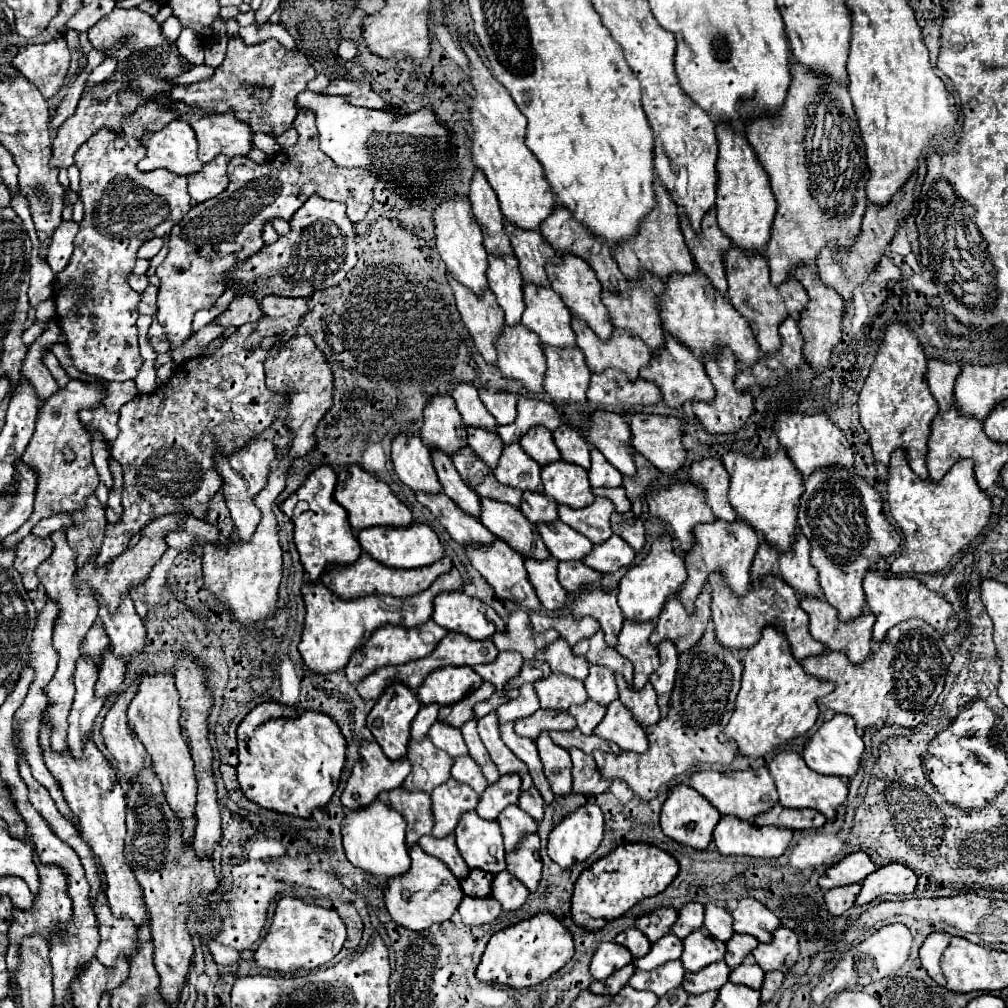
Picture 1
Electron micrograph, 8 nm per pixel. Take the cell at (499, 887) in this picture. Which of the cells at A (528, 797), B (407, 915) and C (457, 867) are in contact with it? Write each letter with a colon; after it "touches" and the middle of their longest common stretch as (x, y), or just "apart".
A: apart
B: apart
C: apart

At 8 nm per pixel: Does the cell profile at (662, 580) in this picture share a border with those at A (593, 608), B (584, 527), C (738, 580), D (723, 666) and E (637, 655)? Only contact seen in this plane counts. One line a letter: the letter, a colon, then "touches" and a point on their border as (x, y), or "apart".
A: touches (619, 605)
B: apart
C: touches (686, 573)
D: apart
E: touches (640, 620)

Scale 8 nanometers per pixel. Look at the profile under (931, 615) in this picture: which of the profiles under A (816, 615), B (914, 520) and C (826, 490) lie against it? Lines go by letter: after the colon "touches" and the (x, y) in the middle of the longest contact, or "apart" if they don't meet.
A: touches (874, 620)
B: touches (898, 575)
C: touches (862, 586)

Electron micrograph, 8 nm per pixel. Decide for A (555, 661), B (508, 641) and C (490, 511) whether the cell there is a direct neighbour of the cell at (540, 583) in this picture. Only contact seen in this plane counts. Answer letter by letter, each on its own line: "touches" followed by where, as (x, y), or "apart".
A: apart
B: apart
C: touches (537, 558)

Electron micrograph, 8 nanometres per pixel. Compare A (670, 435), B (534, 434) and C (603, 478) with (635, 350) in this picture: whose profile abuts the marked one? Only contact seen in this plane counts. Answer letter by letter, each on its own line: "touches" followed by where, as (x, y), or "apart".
A: apart
B: apart
C: apart

